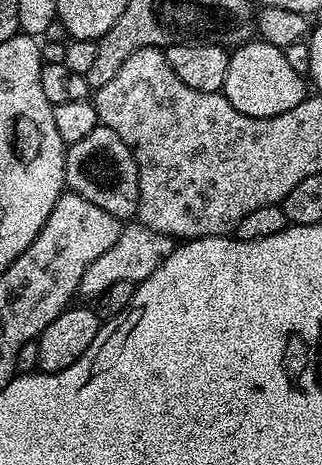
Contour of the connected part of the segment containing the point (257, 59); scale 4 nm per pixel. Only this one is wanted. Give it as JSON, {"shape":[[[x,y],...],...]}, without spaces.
{"shape":[[[253,38],[231,49],[222,94],[228,99],[230,106],[234,106],[234,110],[242,114],[250,114],[254,118],[270,118],[278,114],[286,114],[286,110],[294,110],[294,106],[298,106],[298,102],[302,102],[306,95],[304,84],[306,88],[306,80],[302,73],[290,67],[290,62],[286,62],[284,49],[267,44],[262,39]]]}

